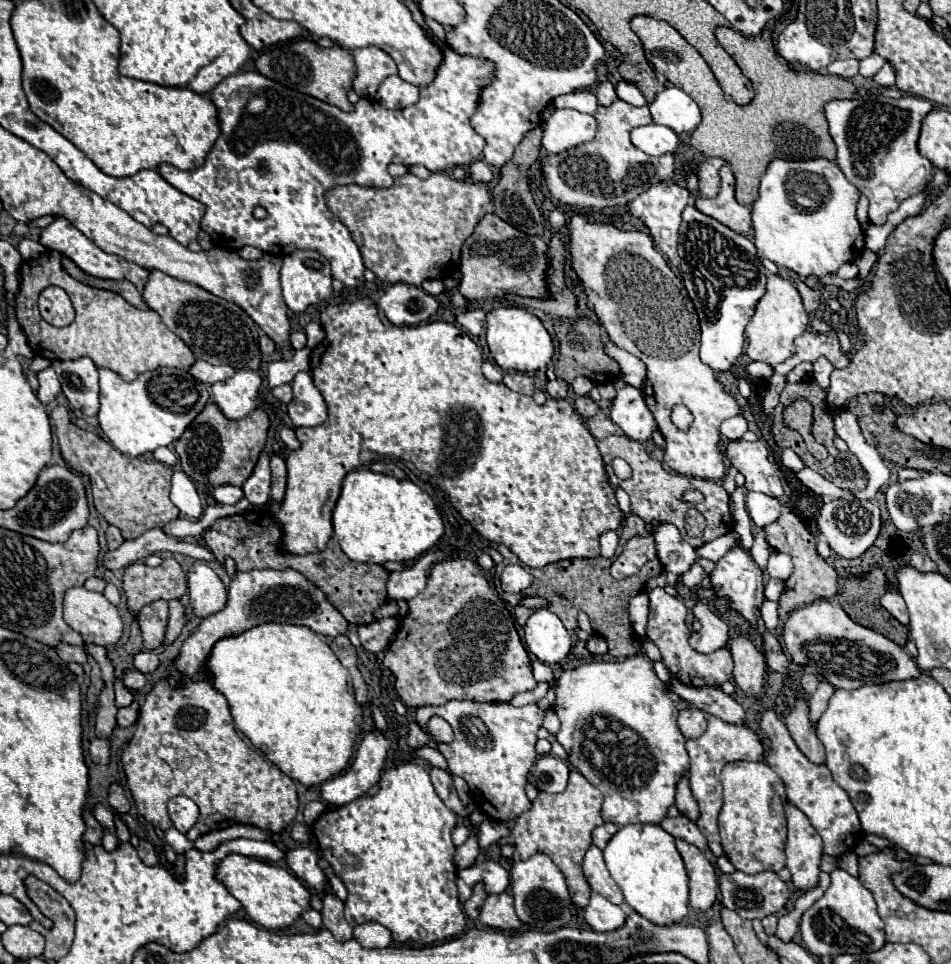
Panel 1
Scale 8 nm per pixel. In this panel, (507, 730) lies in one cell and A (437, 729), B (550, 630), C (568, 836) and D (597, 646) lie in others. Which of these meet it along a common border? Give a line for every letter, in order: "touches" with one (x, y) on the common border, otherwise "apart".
A: touches (448, 723)
B: apart
C: touches (522, 813)
D: apart

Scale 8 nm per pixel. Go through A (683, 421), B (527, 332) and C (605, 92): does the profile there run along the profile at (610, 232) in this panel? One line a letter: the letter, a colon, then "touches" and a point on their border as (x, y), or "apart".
A: touches (675, 423)
B: apart
C: apart

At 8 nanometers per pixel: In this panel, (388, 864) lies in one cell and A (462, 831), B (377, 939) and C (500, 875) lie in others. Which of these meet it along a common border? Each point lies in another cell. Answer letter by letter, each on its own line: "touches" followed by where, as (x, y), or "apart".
A: touches (451, 837)
B: touches (378, 923)
C: touches (457, 888)

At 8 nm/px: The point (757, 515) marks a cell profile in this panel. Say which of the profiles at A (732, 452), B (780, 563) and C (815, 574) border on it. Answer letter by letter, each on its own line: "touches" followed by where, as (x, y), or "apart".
A: touches (763, 493)
B: apart
C: touches (774, 520)

